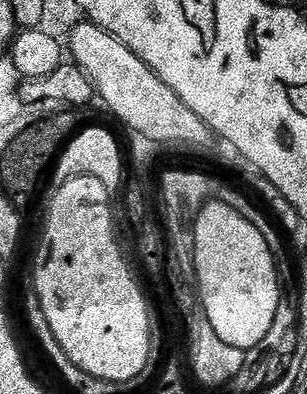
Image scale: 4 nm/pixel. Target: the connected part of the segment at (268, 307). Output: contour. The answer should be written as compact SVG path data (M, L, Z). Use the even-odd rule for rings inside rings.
M210 202L196 213L193 221L193 253L197 267L197 283L201 294L201 304L205 307L211 326L215 326L215 334L227 342L227 346L235 346L242 350L261 348L267 338L267 330L277 317L279 302L283 299L277 264L273 261L271 250L267 250L267 242L263 234L259 234L257 225L247 222L240 211L233 209L232 203L219 204Z

